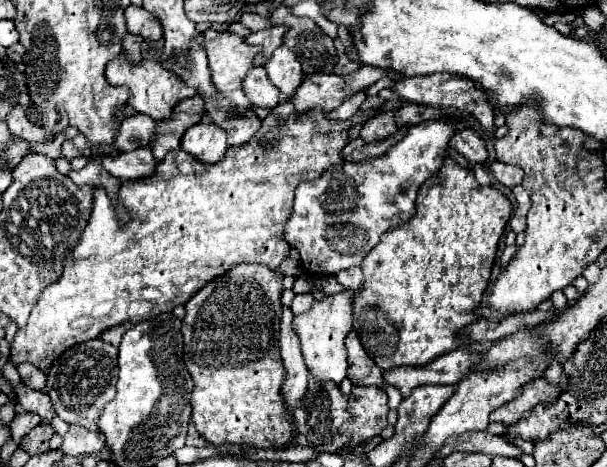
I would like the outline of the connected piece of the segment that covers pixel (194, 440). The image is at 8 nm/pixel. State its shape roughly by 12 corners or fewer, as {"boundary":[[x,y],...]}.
{"boundary":[[188,429],[186,445],[190,447],[214,447],[194,429]]}

